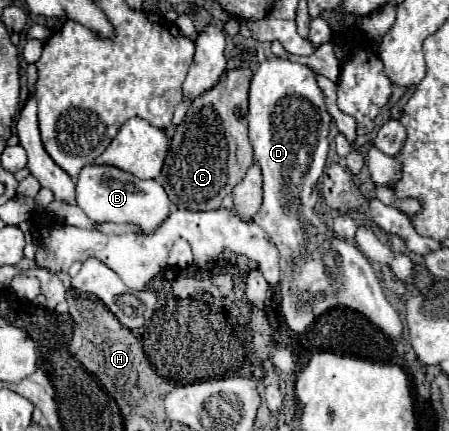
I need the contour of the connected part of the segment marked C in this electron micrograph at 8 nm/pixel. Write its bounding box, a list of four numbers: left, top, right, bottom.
[162,67,252,211]

